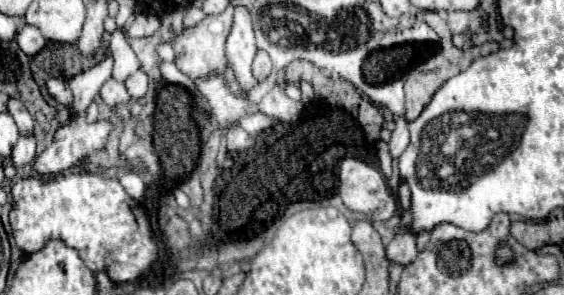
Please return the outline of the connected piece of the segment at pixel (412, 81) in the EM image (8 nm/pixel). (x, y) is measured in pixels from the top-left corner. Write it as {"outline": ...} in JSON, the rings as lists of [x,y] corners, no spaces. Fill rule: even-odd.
{"outline":[[[450,41],[442,43],[438,55],[428,59],[426,63],[418,65],[408,73],[406,81],[406,119],[414,121],[424,107],[430,103],[432,95],[454,75],[464,71],[474,55],[466,49],[456,49]],[[446,47],[446,49],[444,49]]]}

